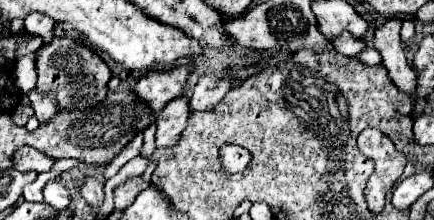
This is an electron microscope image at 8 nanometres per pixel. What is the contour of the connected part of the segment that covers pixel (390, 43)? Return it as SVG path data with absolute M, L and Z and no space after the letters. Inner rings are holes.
M391 18L381 28L377 28L374 48L383 56L383 66L387 68L393 84L397 84L397 88L401 88L401 92L405 92L407 96L413 96L413 92L417 90L417 80L412 66L407 63L402 40L399 38L399 28L401 18Z

